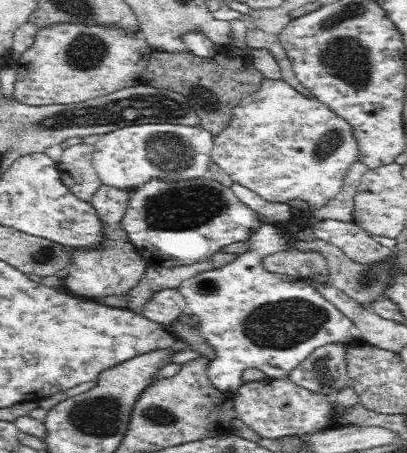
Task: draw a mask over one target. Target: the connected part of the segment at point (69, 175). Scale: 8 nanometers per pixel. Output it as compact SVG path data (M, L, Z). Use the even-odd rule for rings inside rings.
M80 142L70 148L64 149L64 153L57 164L62 181L75 196L91 203L92 194L96 192L98 181L92 165L93 146Z

